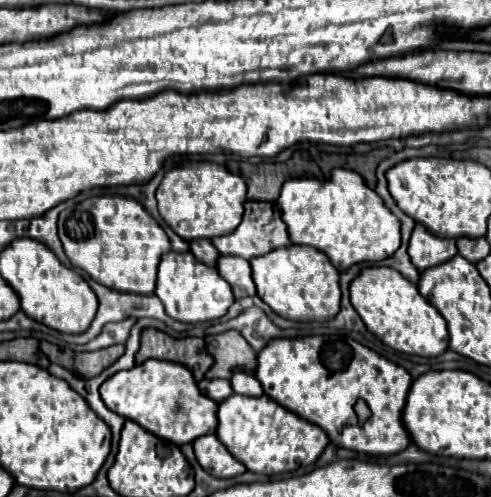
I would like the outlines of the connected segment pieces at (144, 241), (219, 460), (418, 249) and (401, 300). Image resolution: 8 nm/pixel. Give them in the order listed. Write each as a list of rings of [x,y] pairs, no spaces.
[[[94,196],[94,198],[86,198],[78,202],[74,208],[60,212],[58,236],[74,268],[82,268],[86,274],[90,274],[92,280],[100,282],[102,286],[108,286],[118,292],[144,294],[144,296],[154,292],[156,268],[158,268],[160,256],[170,250],[170,240],[166,232],[160,228],[160,224],[144,210],[140,202],[128,196]]]
[[[214,434],[200,436],[194,442],[194,454],[196,454],[198,464],[216,478],[234,478],[246,472],[244,464],[234,460]]]
[[[416,224],[412,238],[410,238],[410,246],[408,246],[408,254],[412,258],[412,264],[416,264],[416,268],[422,272],[426,268],[438,266],[448,262],[450,258],[456,256],[456,240],[450,238],[438,238],[434,234],[430,234],[424,226]]]
[[[368,266],[350,284],[350,302],[366,328],[386,346],[416,356],[440,356],[448,350],[448,330],[440,312],[420,296],[416,284],[386,266]]]

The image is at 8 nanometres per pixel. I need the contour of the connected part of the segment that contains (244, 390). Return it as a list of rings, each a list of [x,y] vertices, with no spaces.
[[[234,372],[230,378],[230,386],[236,394],[242,394],[242,396],[262,396],[264,394],[260,382],[254,376],[244,374],[244,372]]]

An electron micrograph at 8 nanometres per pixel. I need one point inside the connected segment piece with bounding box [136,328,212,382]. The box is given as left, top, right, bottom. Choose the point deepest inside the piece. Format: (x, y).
(190, 352)

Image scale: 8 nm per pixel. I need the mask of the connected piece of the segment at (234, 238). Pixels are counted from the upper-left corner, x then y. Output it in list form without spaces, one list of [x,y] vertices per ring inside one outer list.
[[[248,200],[246,202],[246,210],[244,210],[244,218],[242,218],[240,226],[232,234],[214,238],[212,244],[224,256],[228,254],[228,256],[240,256],[244,260],[250,260],[254,256],[264,256],[264,254],[268,254],[268,252],[272,252],[276,248],[290,246],[292,242],[290,242],[286,224],[284,224],[284,220],[280,216],[278,204],[274,204],[274,202],[252,202],[252,200]]]

